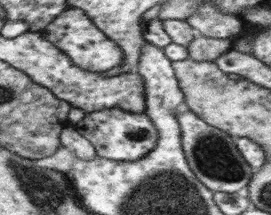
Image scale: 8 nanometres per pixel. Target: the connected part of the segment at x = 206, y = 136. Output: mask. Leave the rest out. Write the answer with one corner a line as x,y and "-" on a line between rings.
185,106
176,111
176,118
178,118
180,130
183,133
183,149
186,151
187,161
195,172
195,176
208,189
214,193
236,193
251,183
255,169
248,165
243,154
239,152
231,134
220,130
210,121
205,122
203,118

